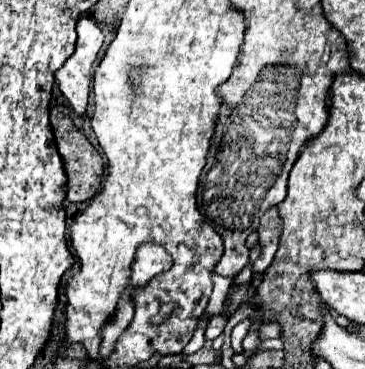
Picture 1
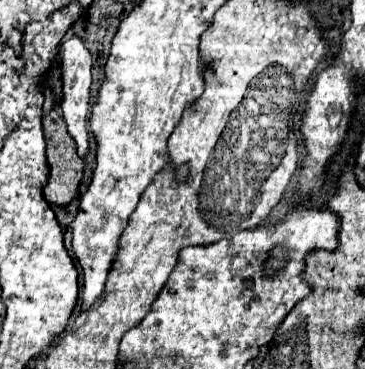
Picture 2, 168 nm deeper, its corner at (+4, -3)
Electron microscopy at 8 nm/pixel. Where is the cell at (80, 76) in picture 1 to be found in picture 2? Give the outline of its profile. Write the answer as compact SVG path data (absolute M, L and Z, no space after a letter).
M71 36L67 42L63 42L61 46L61 54L59 54L59 70L61 70L61 90L63 90L63 98L61 98L61 112L63 118L67 122L69 134L73 136L73 140L77 142L77 152L79 156L87 154L89 148L89 126L87 126L87 118L89 118L89 86L91 86L91 68L93 68L93 58L91 52L85 48L83 40L79 36Z

